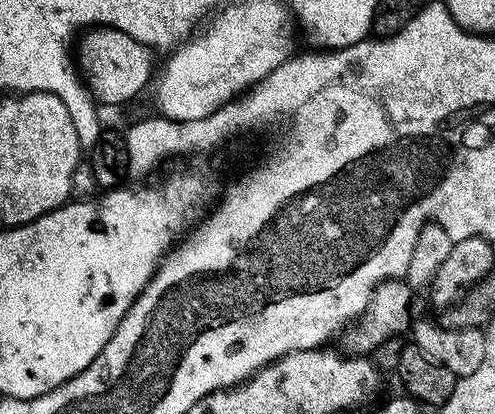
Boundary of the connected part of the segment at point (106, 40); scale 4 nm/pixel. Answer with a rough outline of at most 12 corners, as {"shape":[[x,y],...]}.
{"shape":[[92,28],[78,69],[95,101],[120,106],[154,78],[149,47]]}

